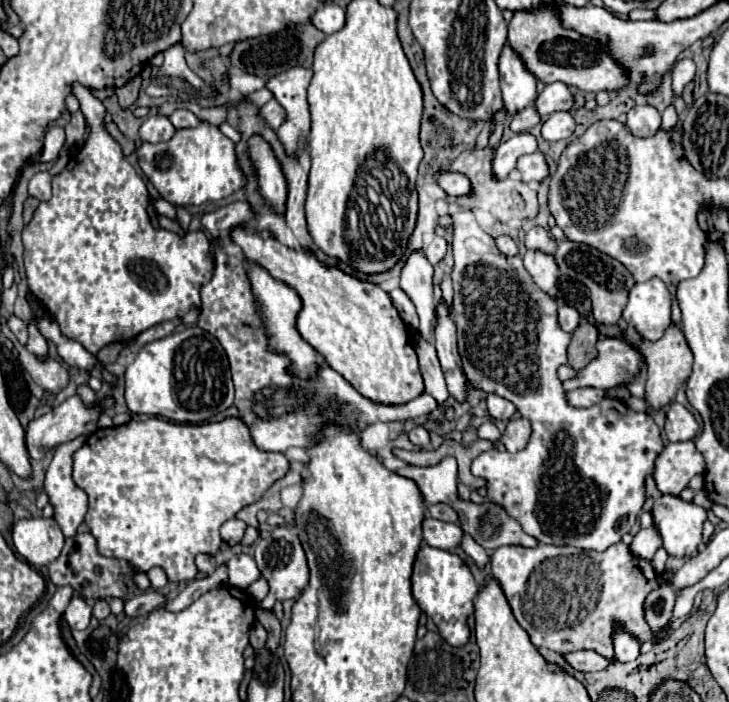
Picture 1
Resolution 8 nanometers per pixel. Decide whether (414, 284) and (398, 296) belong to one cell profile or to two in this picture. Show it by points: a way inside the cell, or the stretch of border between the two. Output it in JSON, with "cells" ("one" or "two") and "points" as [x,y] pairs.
{"cells":"two","points":[[400,287],[406,292],[406,295],[410,297],[412,303],[414,303],[414,305],[416,306],[416,311],[418,312],[419,317],[418,334]]}

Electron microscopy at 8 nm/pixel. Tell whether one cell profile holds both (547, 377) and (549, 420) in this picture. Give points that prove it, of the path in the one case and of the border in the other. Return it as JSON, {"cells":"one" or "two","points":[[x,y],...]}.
{"cells":"one","points":[[554,399]]}

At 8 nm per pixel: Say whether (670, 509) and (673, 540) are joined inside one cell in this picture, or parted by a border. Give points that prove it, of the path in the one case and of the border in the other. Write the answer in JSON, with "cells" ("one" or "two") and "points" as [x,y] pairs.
{"cells":"one","points":[[666,525]]}

